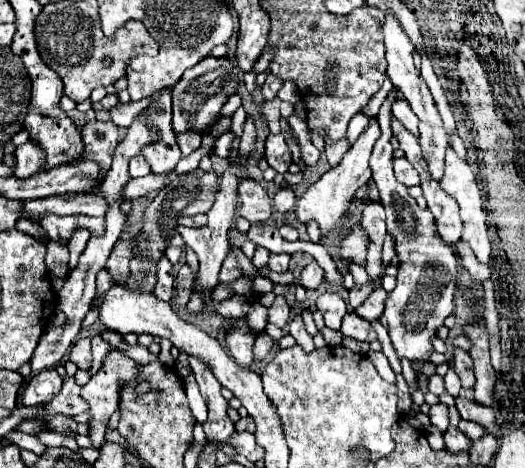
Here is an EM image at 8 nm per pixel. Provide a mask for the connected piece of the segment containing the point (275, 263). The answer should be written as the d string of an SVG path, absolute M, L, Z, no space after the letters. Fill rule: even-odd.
M270 254L268 266L270 266L272 272L286 272L288 270L288 262L290 262L288 254Z

